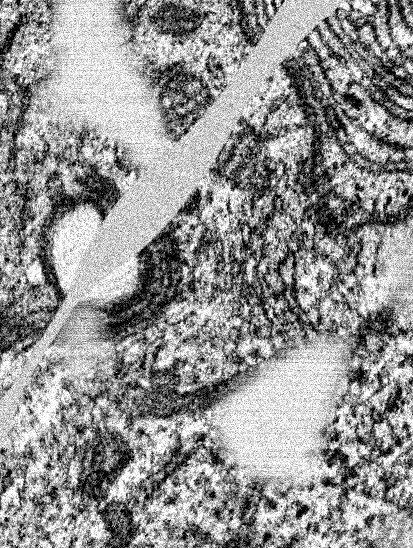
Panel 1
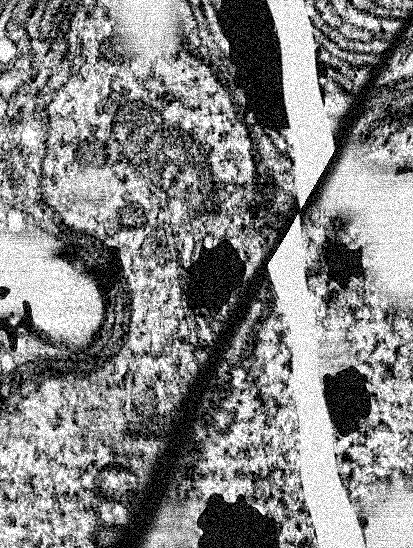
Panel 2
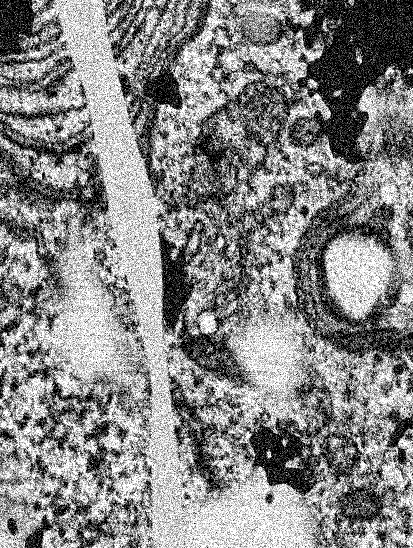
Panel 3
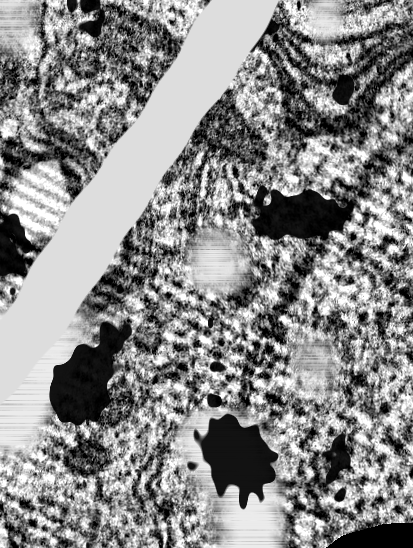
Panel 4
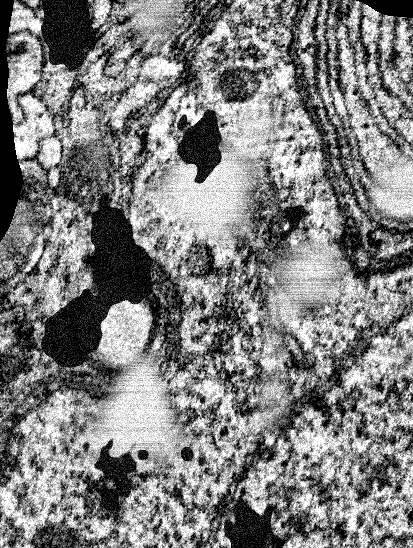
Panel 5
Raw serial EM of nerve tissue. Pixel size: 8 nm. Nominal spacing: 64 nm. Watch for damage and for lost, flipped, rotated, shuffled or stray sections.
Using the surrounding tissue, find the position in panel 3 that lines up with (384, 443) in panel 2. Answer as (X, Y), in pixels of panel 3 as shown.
(14, 468)

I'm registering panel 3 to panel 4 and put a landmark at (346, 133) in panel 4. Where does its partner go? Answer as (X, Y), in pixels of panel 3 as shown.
(51, 200)

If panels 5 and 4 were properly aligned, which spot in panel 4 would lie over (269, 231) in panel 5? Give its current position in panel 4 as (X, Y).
(218, 113)

